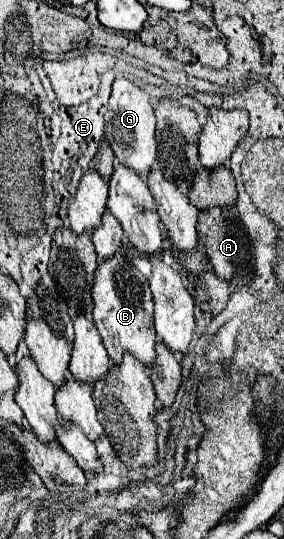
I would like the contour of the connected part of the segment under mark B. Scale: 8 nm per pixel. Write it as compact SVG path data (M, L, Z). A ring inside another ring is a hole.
M120 253L108 261L102 261L96 269L92 299L94 323L112 363L120 365L124 353L130 353L150 367L152 361L156 361L156 329L152 323L154 303L148 281L142 277L142 273Z

